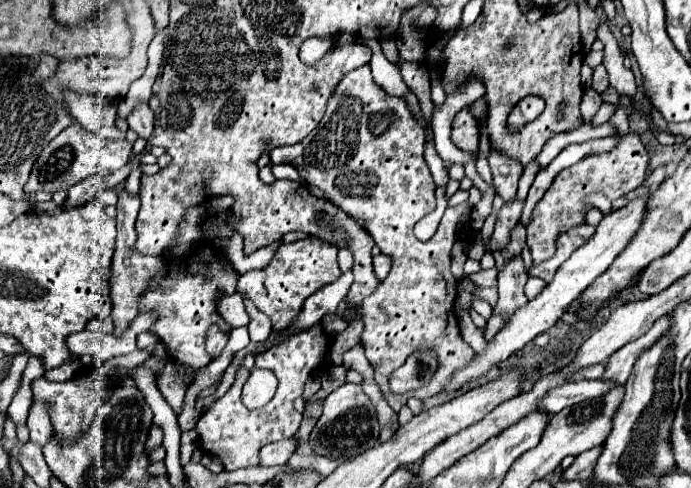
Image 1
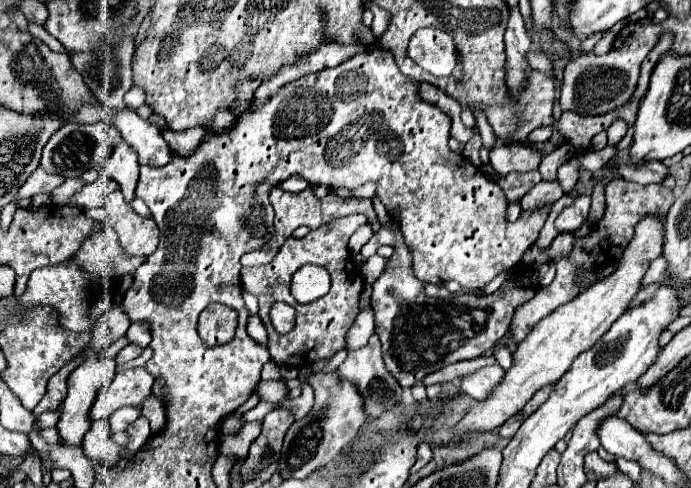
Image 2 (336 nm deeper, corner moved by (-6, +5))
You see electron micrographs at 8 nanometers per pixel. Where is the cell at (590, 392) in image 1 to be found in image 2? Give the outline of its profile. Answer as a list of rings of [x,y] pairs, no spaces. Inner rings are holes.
[[[498,364],[484,366],[464,378],[464,392],[470,394],[474,400],[486,400],[492,394],[492,390],[504,380],[504,374],[504,368]]]

